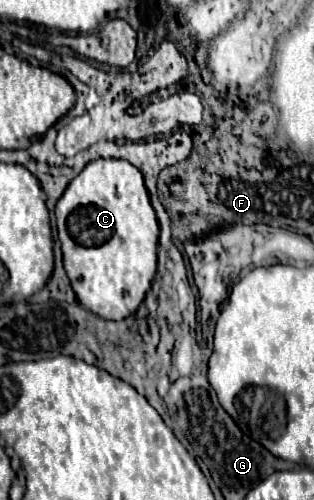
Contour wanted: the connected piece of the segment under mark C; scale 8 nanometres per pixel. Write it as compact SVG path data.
M93 160L55 206L63 264L77 300L107 320L125 320L143 302L157 274L159 222L141 172L127 160Z

